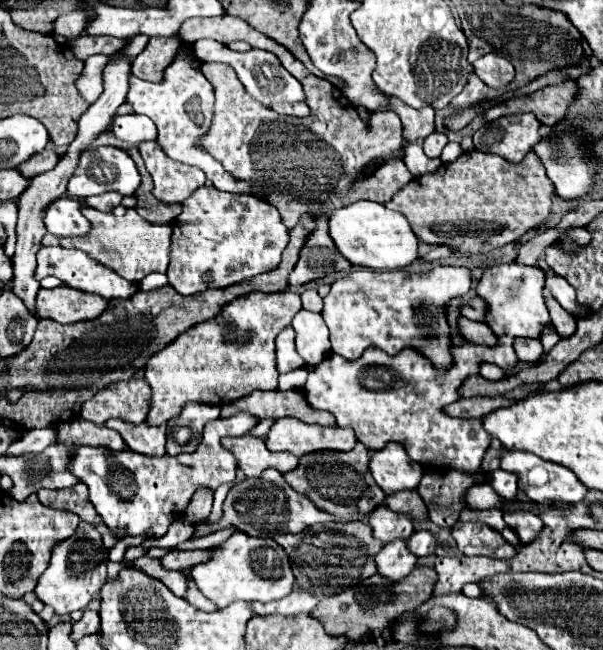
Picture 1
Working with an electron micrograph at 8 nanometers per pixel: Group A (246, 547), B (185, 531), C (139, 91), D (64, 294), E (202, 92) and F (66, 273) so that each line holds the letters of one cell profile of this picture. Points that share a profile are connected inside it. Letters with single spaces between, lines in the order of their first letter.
A
B
C E
D
F

